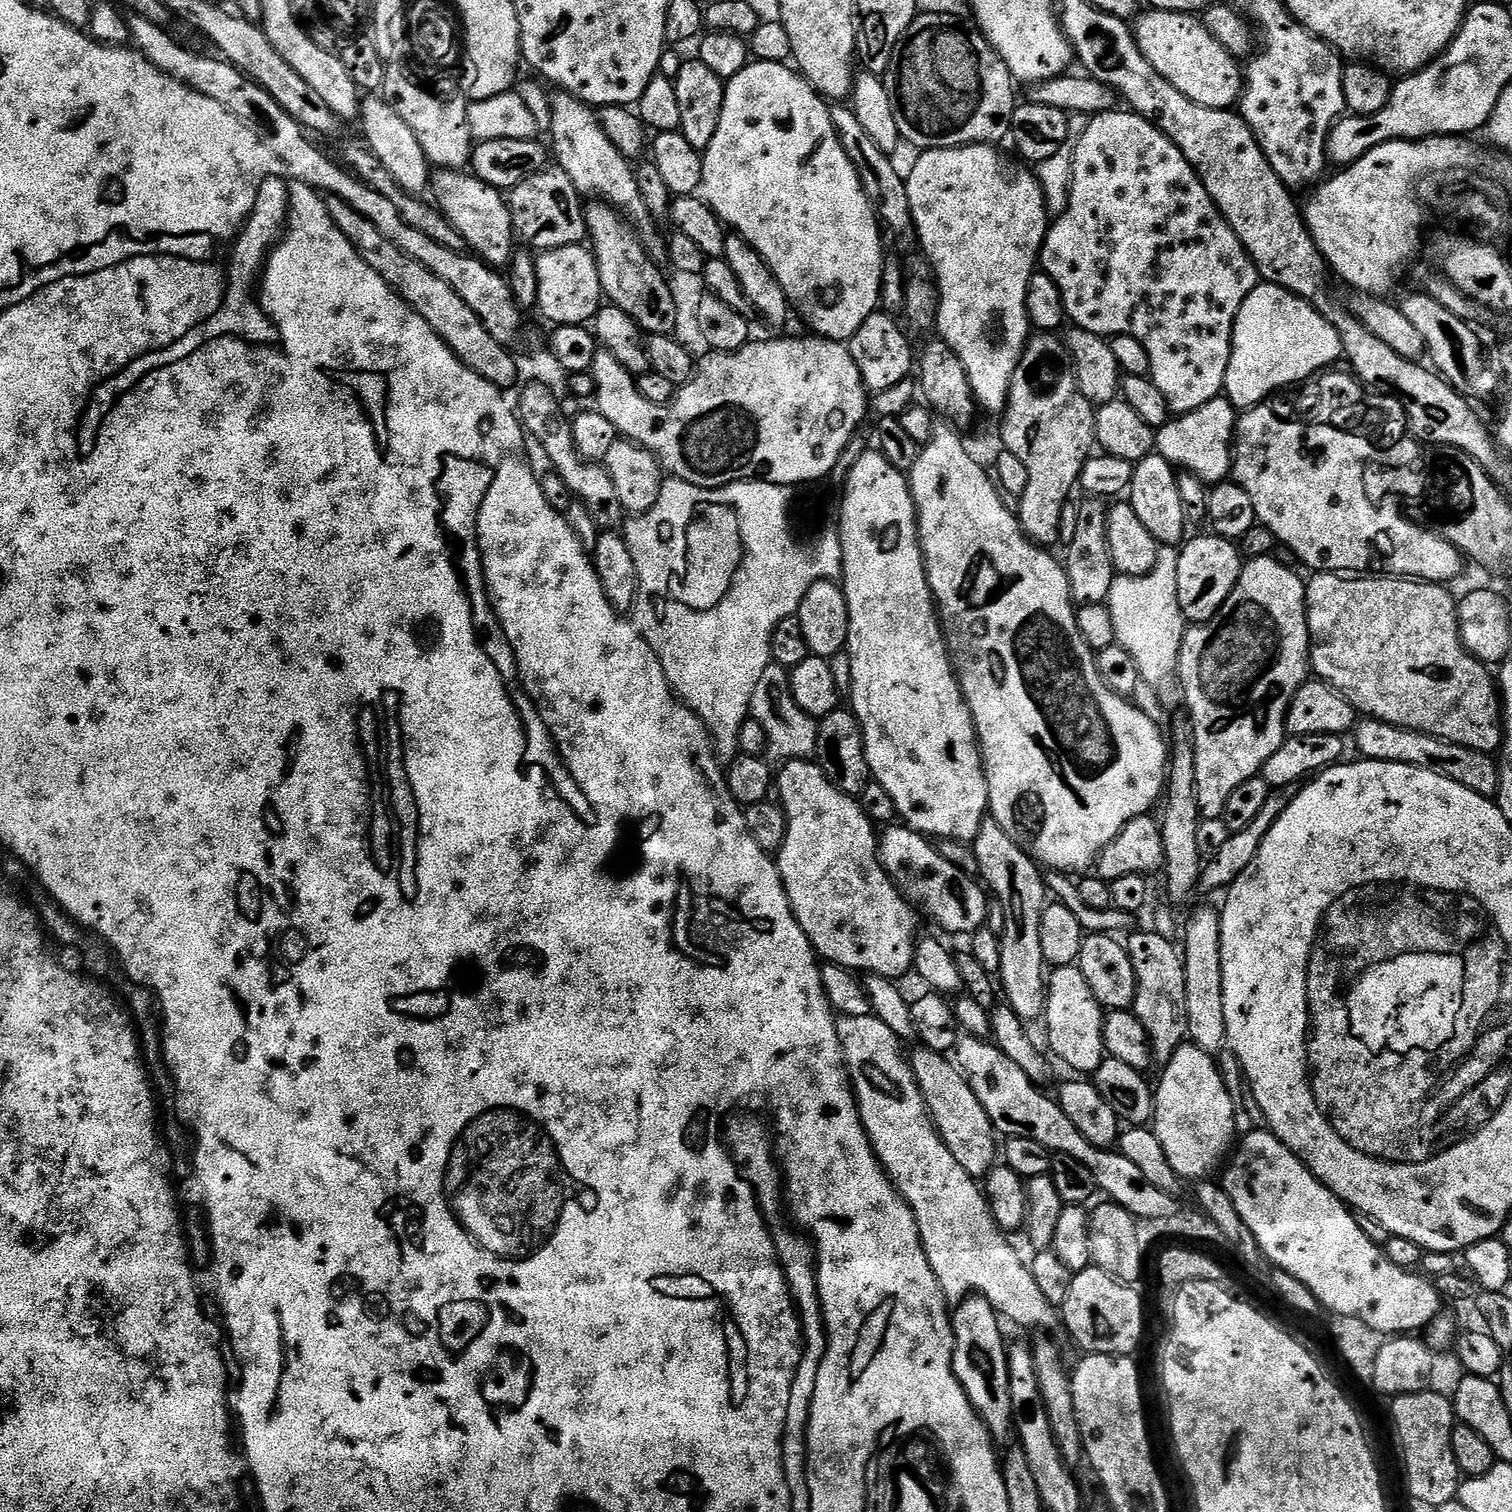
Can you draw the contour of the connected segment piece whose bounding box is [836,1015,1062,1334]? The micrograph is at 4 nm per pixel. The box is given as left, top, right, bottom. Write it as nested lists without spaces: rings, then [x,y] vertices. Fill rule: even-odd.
[[[873,1015],[862,1018],[840,1016],[836,1029],[840,1045],[844,1048],[844,1063],[848,1066],[856,1103],[860,1105],[860,1121],[864,1124],[868,1141],[872,1143],[872,1150],[880,1159],[880,1165],[887,1172],[889,1180],[910,1206],[918,1222],[926,1258],[942,1286],[945,1300],[959,1302],[973,1294],[985,1296],[996,1313],[1004,1318],[1012,1316],[1024,1328],[1045,1328],[1048,1334],[1052,1334],[1056,1327],[1059,1329],[1062,1324],[1061,1313],[1046,1300],[1044,1294],[1037,1292],[1029,1265],[1020,1261],[1019,1254],[1008,1241],[1011,1239],[997,1227],[988,1197],[982,1191],[977,1177],[966,1174],[966,1170],[958,1166],[954,1154],[946,1150],[942,1138],[932,1125],[932,1116],[912,1073],[911,1063],[900,1053],[902,1041],[896,1037],[894,1030],[890,1030],[886,1022]]]

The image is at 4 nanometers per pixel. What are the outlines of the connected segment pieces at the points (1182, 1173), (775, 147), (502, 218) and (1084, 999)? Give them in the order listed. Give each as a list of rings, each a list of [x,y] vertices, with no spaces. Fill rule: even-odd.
[[[1194,1043],[1180,1044],[1178,1050],[1165,1063],[1160,1082],[1159,1084],[1157,1082],[1154,1090],[1153,1132],[1166,1151],[1170,1166],[1182,1180],[1190,1179],[1191,1182],[1213,1177],[1213,1173],[1223,1167],[1222,1162],[1225,1157],[1225,1160],[1229,1157],[1236,1140],[1234,1100],[1213,1060],[1215,1059],[1211,1053],[1202,1050]]]
[[[761,60],[750,62],[737,76],[727,81],[722,118],[718,122],[714,142],[710,142],[710,146],[702,155],[704,157],[704,169],[700,183],[702,196],[716,211],[716,216],[721,224],[727,226],[746,242],[750,242],[750,246],[754,246],[754,250],[758,250],[758,254],[764,259],[766,266],[770,266],[778,286],[782,286],[795,315],[797,312],[816,331],[813,333],[817,337],[841,342],[851,341],[852,336],[858,334],[858,326],[862,326],[862,322],[866,322],[866,318],[870,318],[870,314],[881,307],[880,287],[884,284],[884,240],[880,237],[881,221],[854,170],[854,162],[850,158],[846,158],[846,150],[843,149],[839,134],[835,130],[830,108],[825,98],[806,81],[799,71],[793,70],[788,64],[775,64]]]
[[[442,168],[431,173],[430,196],[450,226],[462,234],[471,255],[483,260],[490,268],[504,270],[509,267],[514,253],[514,229],[512,212],[501,189],[482,182],[467,171]]]
[[[1079,967],[1052,968],[1046,980],[1046,1021],[1048,1020],[1048,1044],[1052,1052],[1068,1068],[1073,1068],[1076,1074],[1095,1074],[1098,1066],[1106,1058],[1104,1051],[1105,1009],[1100,1007],[1094,994],[1090,994],[1090,986],[1086,986],[1086,978],[1082,978]]]

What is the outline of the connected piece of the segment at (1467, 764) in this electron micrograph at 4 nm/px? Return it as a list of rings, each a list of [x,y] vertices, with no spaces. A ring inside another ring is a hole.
[[[1371,718],[1361,719],[1355,725],[1355,736],[1356,748],[1363,759],[1398,762],[1434,770],[1438,774],[1474,790],[1474,794],[1482,794],[1489,798],[1495,797],[1500,791],[1500,770],[1497,761],[1489,753],[1470,750],[1466,746],[1457,744],[1447,744],[1445,740],[1439,740],[1421,732],[1411,732],[1405,728]]]

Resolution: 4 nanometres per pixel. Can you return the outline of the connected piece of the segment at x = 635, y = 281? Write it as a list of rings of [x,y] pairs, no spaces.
[[[592,202],[585,207],[584,221],[588,227],[587,239],[590,241],[590,251],[596,258],[600,285],[604,288],[604,296],[607,297],[615,307],[621,308],[639,326],[641,332],[648,336],[672,336],[675,330],[678,310],[675,309],[669,277],[660,273],[661,265],[649,256],[648,252],[640,242],[635,228],[620,215],[619,212],[608,207],[603,202]]]

